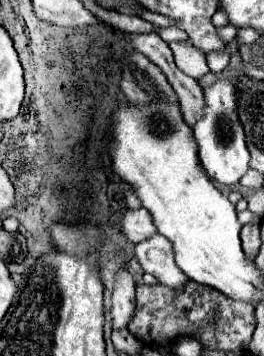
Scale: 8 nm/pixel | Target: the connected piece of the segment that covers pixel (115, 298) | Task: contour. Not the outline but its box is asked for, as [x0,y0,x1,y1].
[112,268,136,330]

